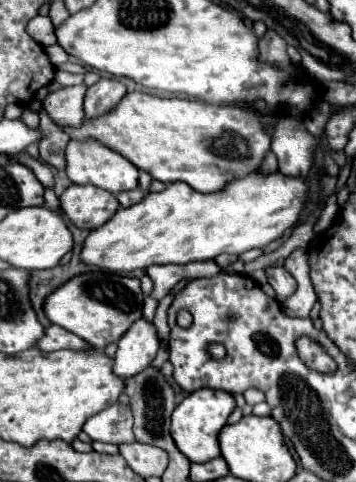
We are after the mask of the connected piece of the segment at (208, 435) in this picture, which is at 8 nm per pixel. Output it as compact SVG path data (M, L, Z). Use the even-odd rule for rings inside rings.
M201 388L189 394L171 416L171 432L177 448L191 460L191 462L207 462L221 456L219 448L219 432L227 424L229 414L235 410L235 398L225 390L211 390Z

